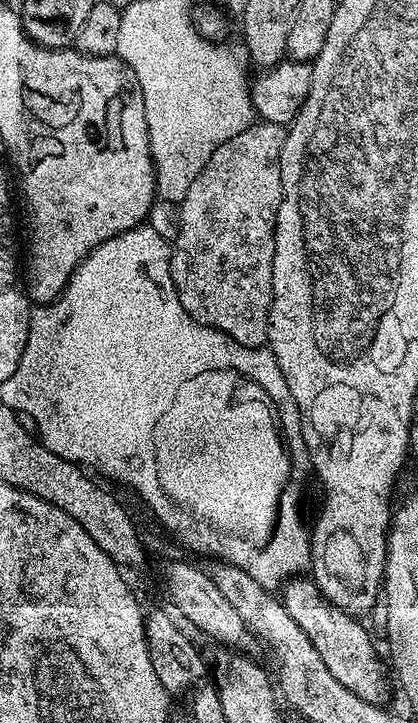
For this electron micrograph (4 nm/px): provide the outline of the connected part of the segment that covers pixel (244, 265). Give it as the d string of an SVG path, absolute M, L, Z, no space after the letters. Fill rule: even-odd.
M255 122L251 126L242 130L240 134L230 138L228 142L218 146L210 160L206 162L205 168L198 174L194 182L191 183L189 190L183 201L178 205L180 209L180 229L174 241L172 250L172 277L174 286L178 290L178 298L186 310L207 328L216 328L229 336L234 342L238 342L247 348L259 348L268 344L268 319L270 318L270 306L272 305L272 271L274 270L274 242L276 241L276 215L278 206L282 202L282 174L280 173L280 155L284 145L285 125L266 124Z

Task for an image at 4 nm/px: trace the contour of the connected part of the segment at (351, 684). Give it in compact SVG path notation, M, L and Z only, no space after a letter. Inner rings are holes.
M293 578L287 581L282 588L282 599L290 618L294 618L294 622L306 630L310 642L314 642L314 650L318 650L322 662L326 662L326 670L330 670L330 674L334 674L334 678L338 678L338 682L350 690L350 694L358 694L362 702L387 705L393 684L390 668L385 657L384 660L380 657L371 634L356 621L359 619L334 607L311 578Z

